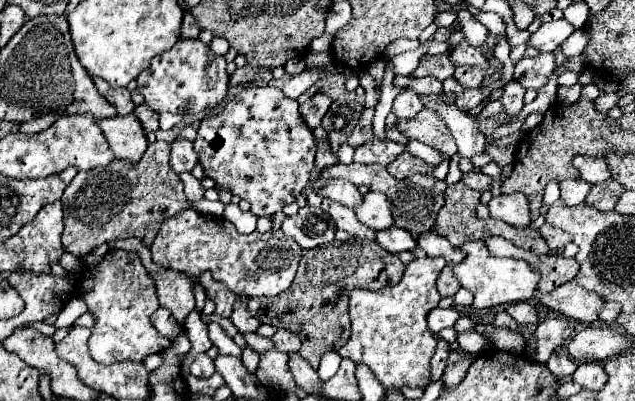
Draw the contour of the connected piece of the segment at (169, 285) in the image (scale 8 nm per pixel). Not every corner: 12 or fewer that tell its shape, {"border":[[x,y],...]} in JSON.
{"border":[[110,241],[136,251],[156,281],[158,301],[182,327],[194,309],[192,279],[164,269],[142,241]]}

